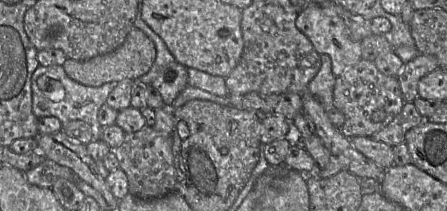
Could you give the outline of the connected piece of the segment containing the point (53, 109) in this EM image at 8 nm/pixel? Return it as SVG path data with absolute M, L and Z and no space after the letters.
M39 65L32 74L32 111L38 118L54 116L62 124L82 120L91 126L93 140L102 138L102 126L98 122L98 111L106 103L108 95L117 83L105 83L99 87L82 85L72 80L61 65Z

